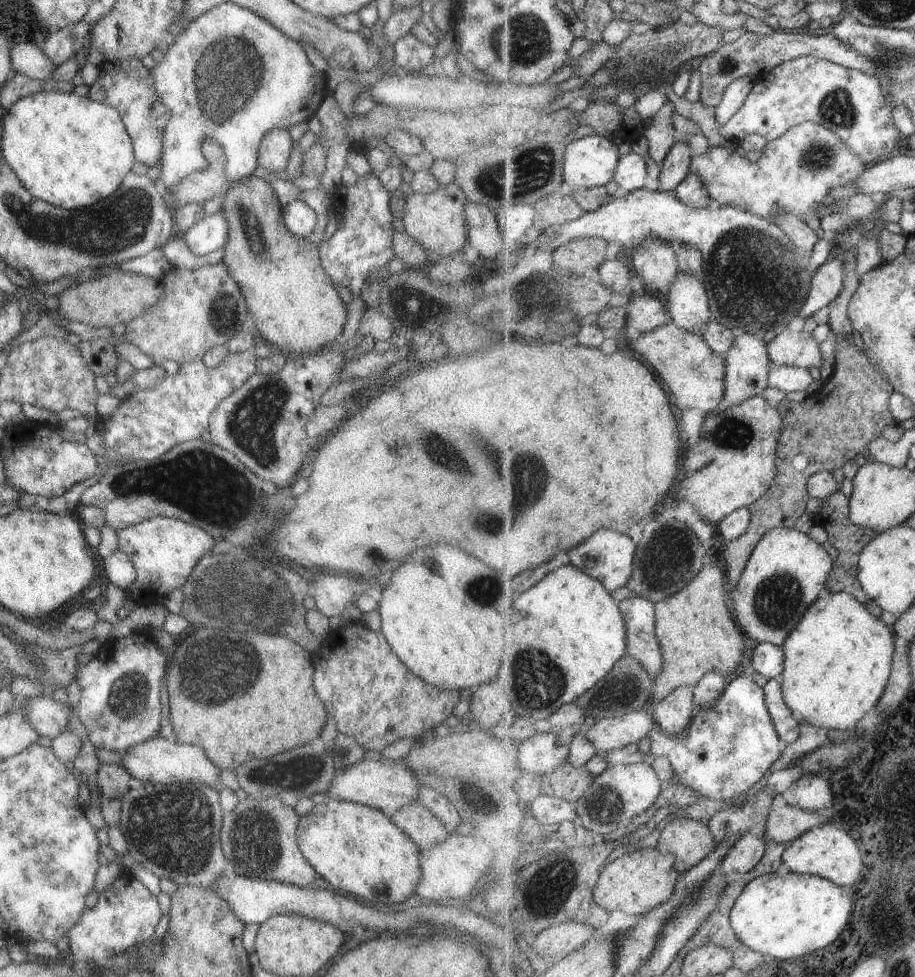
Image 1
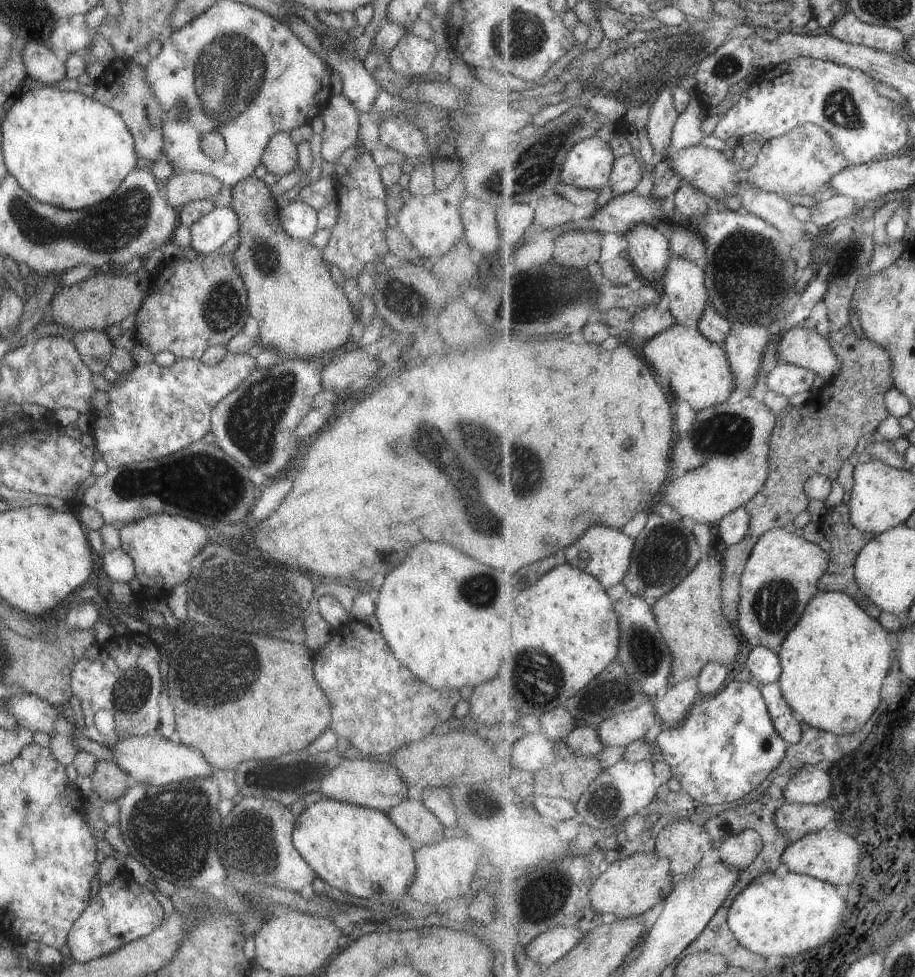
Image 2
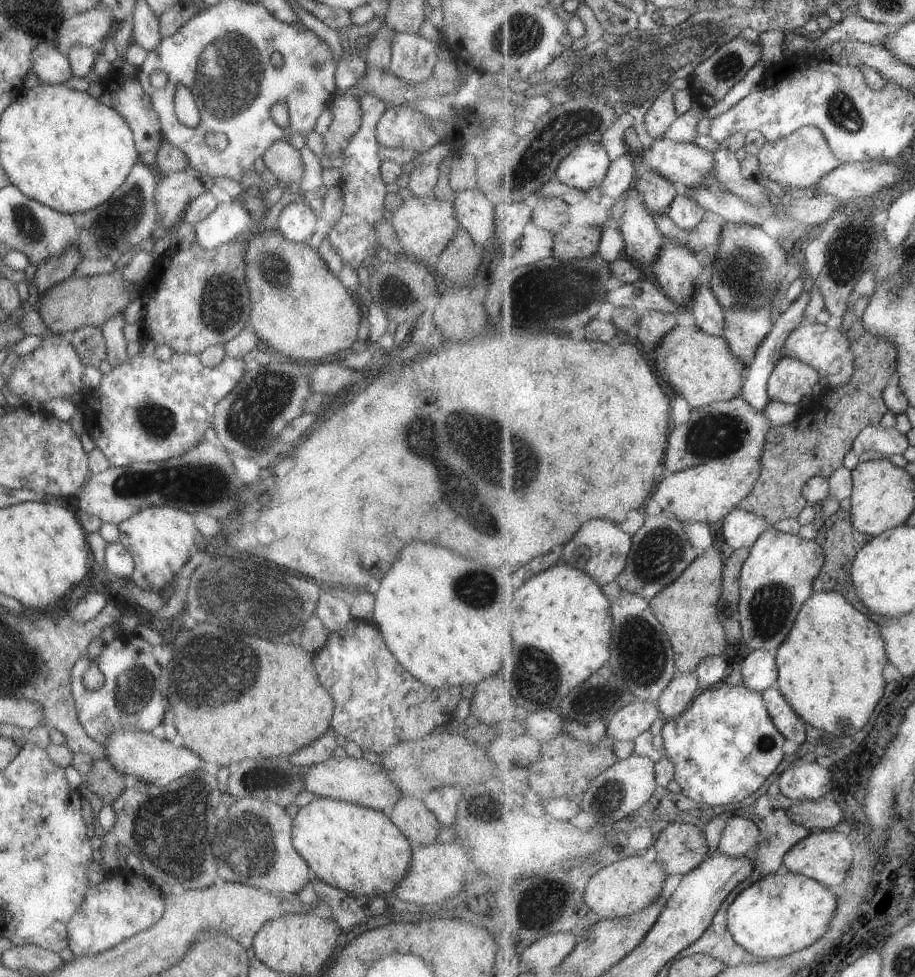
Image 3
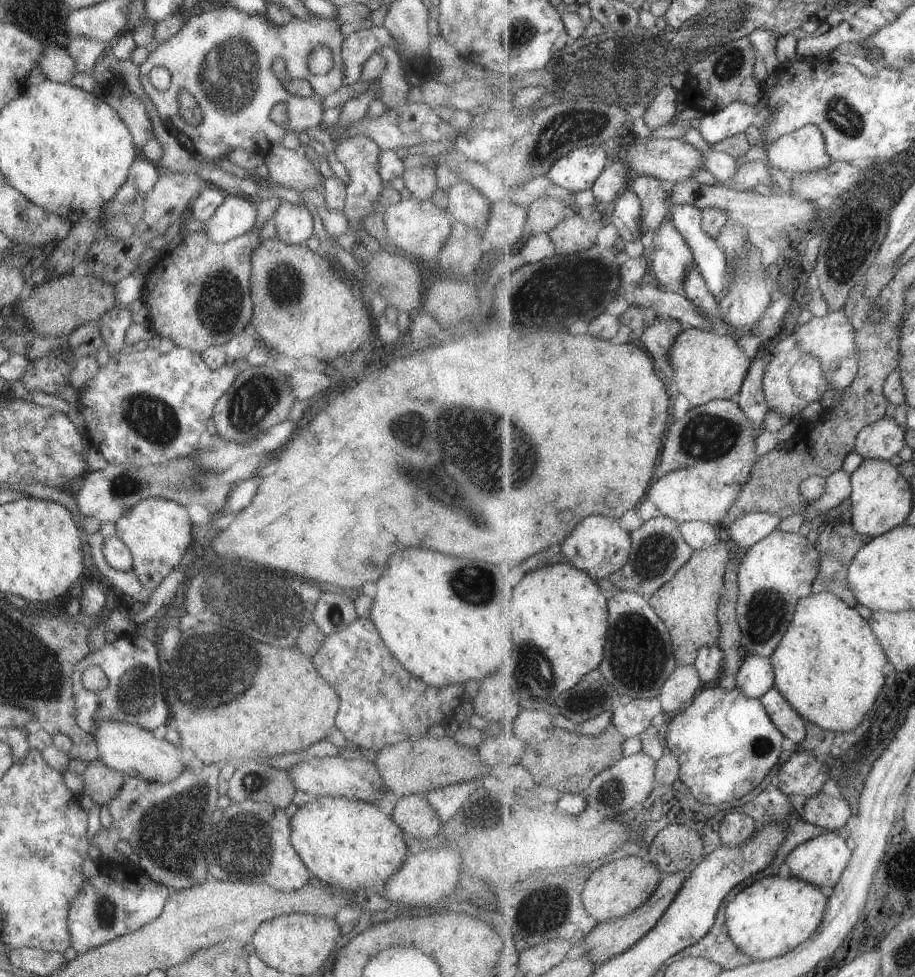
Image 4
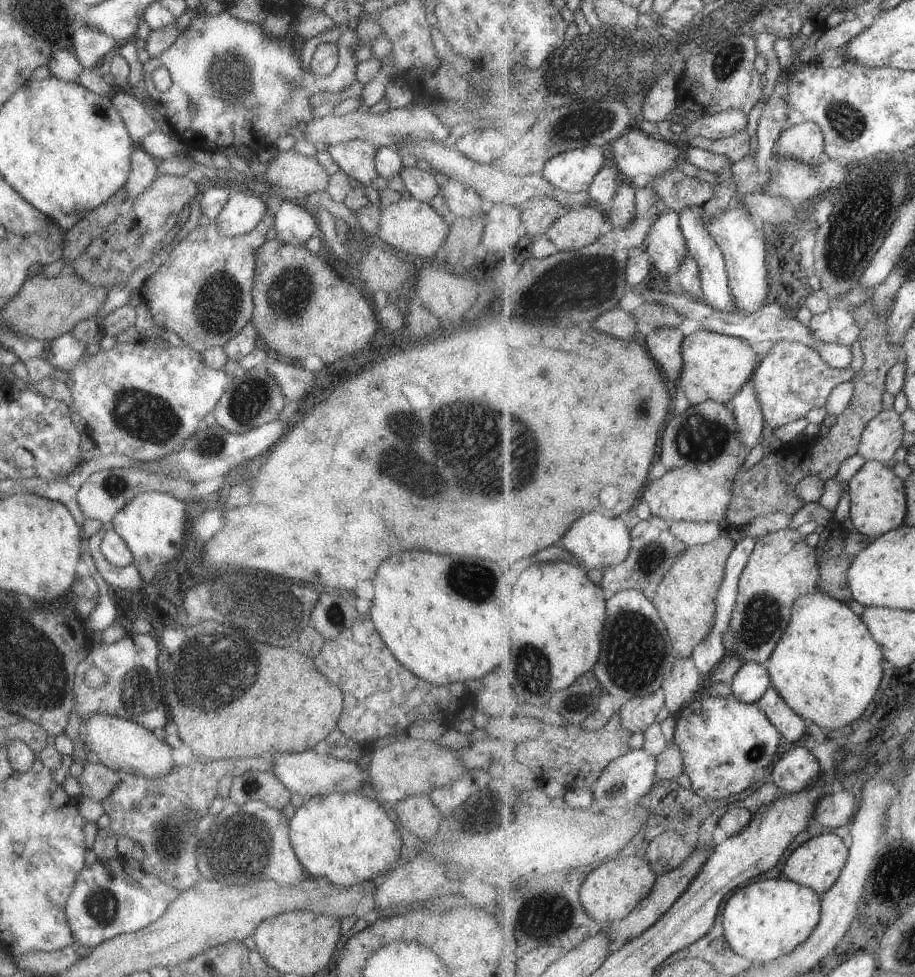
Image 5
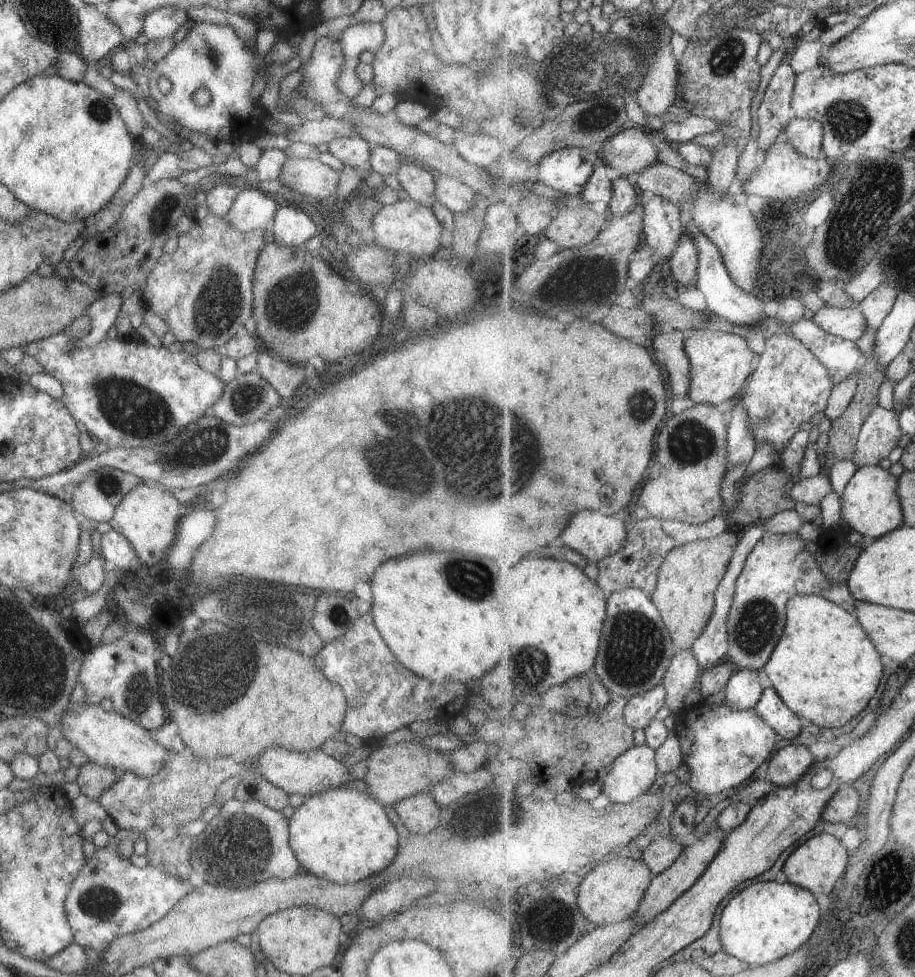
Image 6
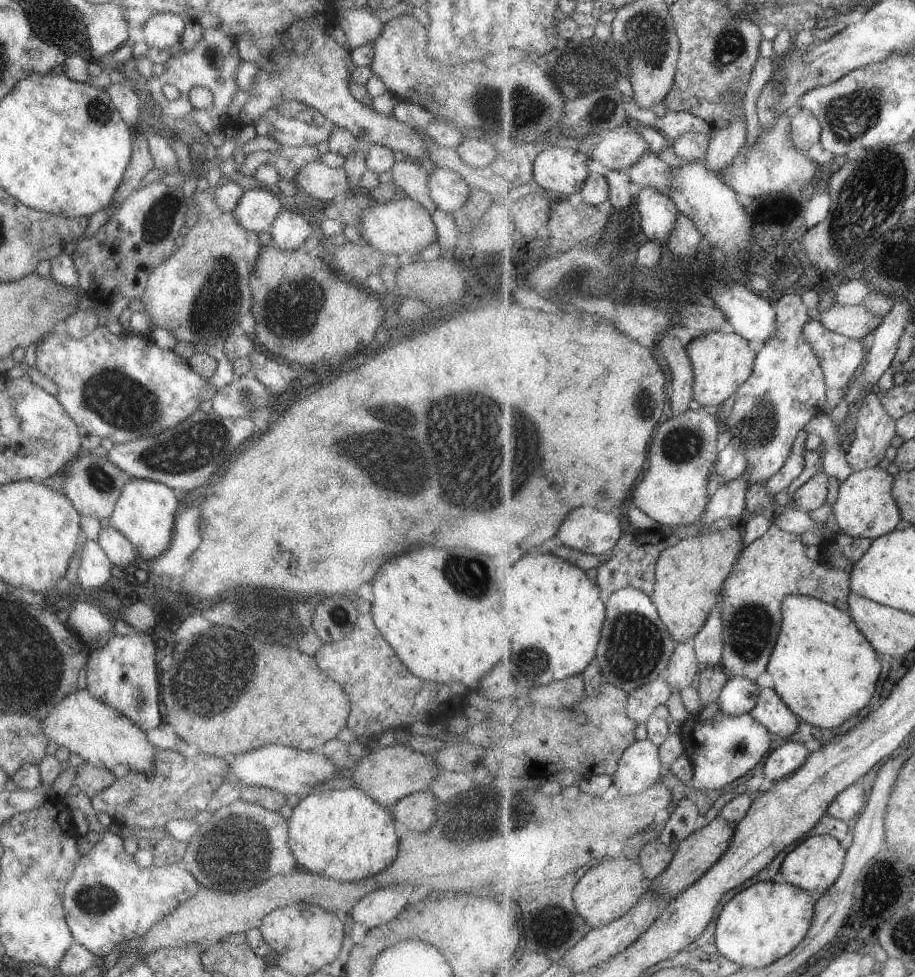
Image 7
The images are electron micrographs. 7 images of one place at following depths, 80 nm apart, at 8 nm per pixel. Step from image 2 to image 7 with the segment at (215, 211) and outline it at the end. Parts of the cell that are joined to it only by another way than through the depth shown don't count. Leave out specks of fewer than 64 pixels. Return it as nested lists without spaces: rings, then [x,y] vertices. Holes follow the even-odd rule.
[[[244,189],[237,204],[230,210],[235,222],[256,235],[268,231],[273,219],[283,206],[277,196],[267,189]]]

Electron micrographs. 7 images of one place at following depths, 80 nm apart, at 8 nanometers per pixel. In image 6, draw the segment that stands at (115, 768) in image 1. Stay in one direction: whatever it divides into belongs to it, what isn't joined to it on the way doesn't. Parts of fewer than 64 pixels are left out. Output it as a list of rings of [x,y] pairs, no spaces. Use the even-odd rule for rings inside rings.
[[[87,761],[78,768],[75,782],[80,788],[80,794],[85,795],[91,800],[96,798],[108,789],[118,779],[113,769],[99,766],[98,764]]]

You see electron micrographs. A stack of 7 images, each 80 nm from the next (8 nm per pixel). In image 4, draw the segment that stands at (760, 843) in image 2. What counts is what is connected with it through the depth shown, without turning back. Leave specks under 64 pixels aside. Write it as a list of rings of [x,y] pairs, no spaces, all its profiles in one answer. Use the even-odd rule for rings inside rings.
[[[731,812],[720,824],[720,844],[730,847],[742,845],[758,832],[758,828],[758,823],[753,817]]]

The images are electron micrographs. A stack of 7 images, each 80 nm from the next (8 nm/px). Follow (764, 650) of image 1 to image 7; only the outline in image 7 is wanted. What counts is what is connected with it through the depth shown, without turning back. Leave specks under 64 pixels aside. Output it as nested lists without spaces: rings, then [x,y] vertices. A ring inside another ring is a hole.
[[[731,677],[718,698],[721,712],[728,715],[750,713],[757,704],[761,688],[747,677]]]

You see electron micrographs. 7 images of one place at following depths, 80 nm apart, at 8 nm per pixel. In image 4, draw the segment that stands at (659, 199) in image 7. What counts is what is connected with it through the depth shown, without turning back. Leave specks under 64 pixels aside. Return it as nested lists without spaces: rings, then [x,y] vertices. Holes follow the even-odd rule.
[[[671,220],[662,223],[647,253],[659,284],[671,291],[680,291],[687,274],[696,266],[690,244]]]

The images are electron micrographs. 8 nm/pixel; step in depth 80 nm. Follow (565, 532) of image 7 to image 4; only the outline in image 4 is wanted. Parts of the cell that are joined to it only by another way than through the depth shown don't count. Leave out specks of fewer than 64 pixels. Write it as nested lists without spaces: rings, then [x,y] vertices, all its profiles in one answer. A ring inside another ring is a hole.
[[[591,516],[575,528],[575,534],[563,544],[562,553],[574,567],[586,571],[594,580],[610,578],[616,571],[621,570],[631,558],[633,553],[633,538],[631,533],[625,532],[617,520]]]

